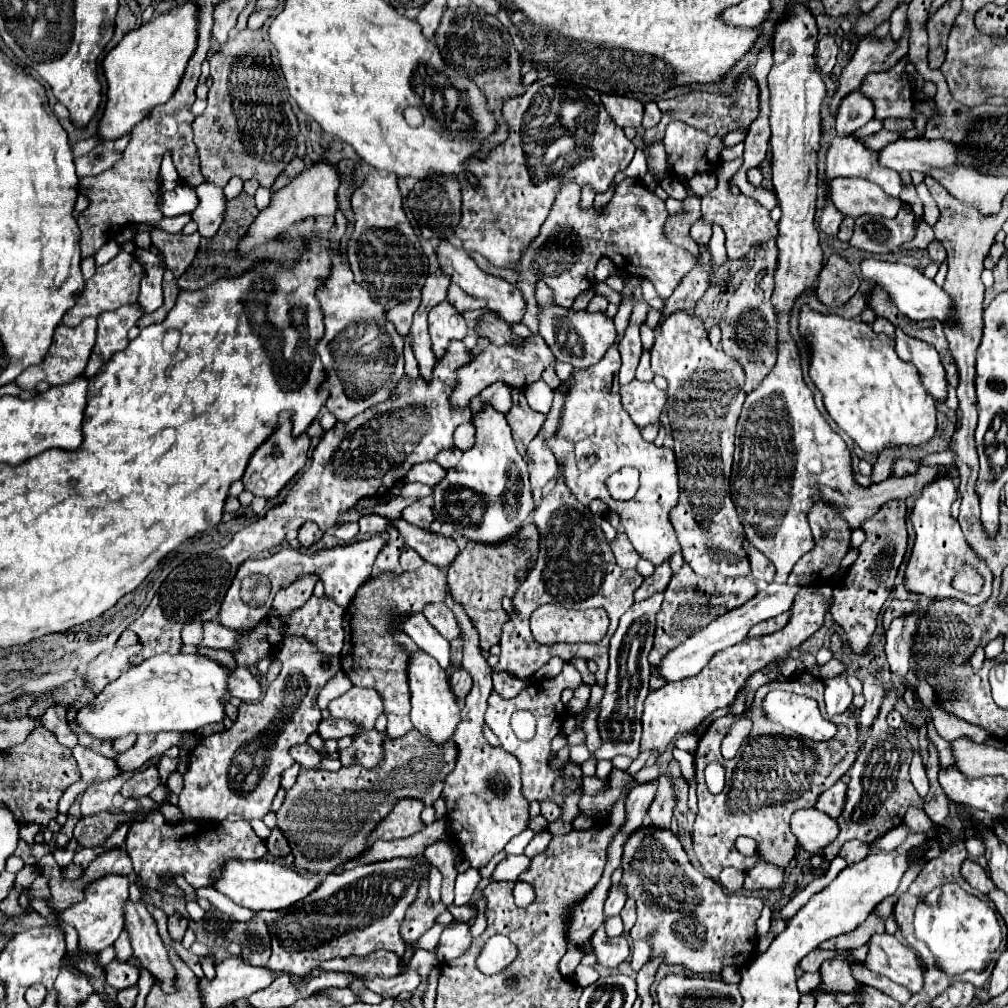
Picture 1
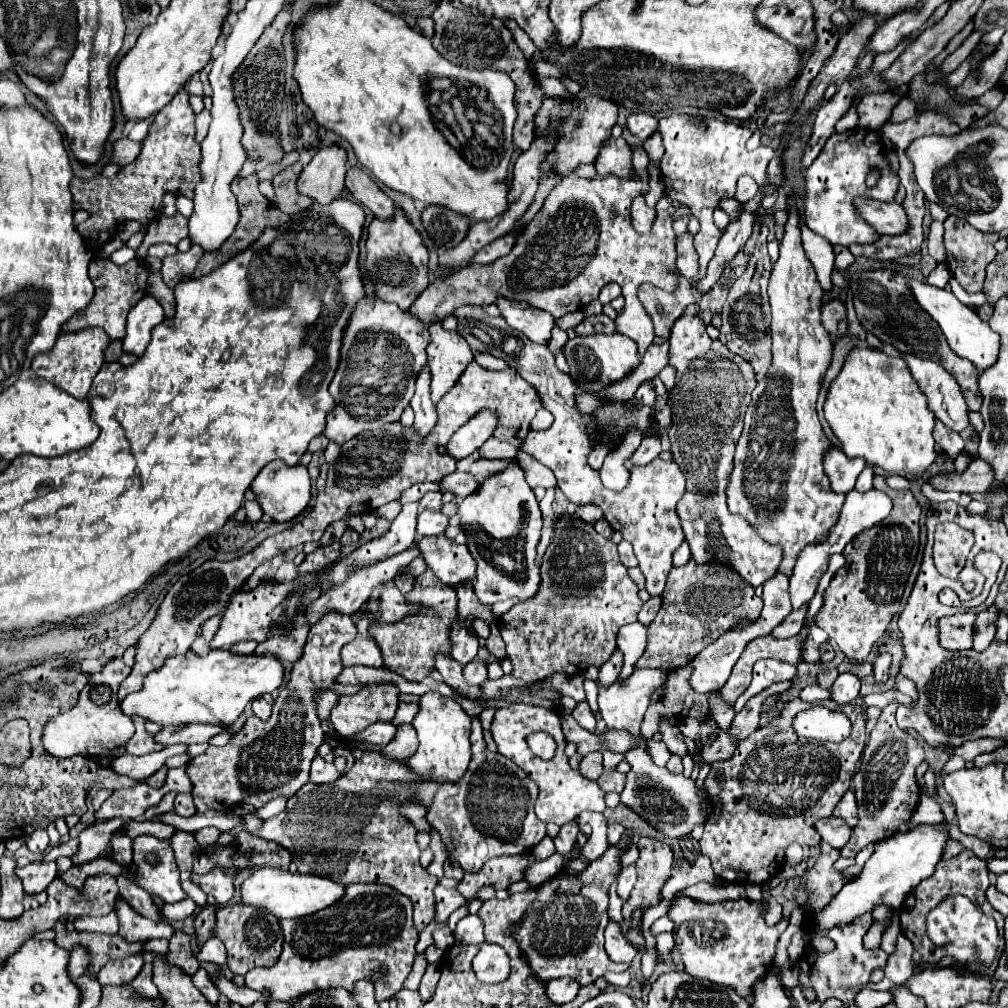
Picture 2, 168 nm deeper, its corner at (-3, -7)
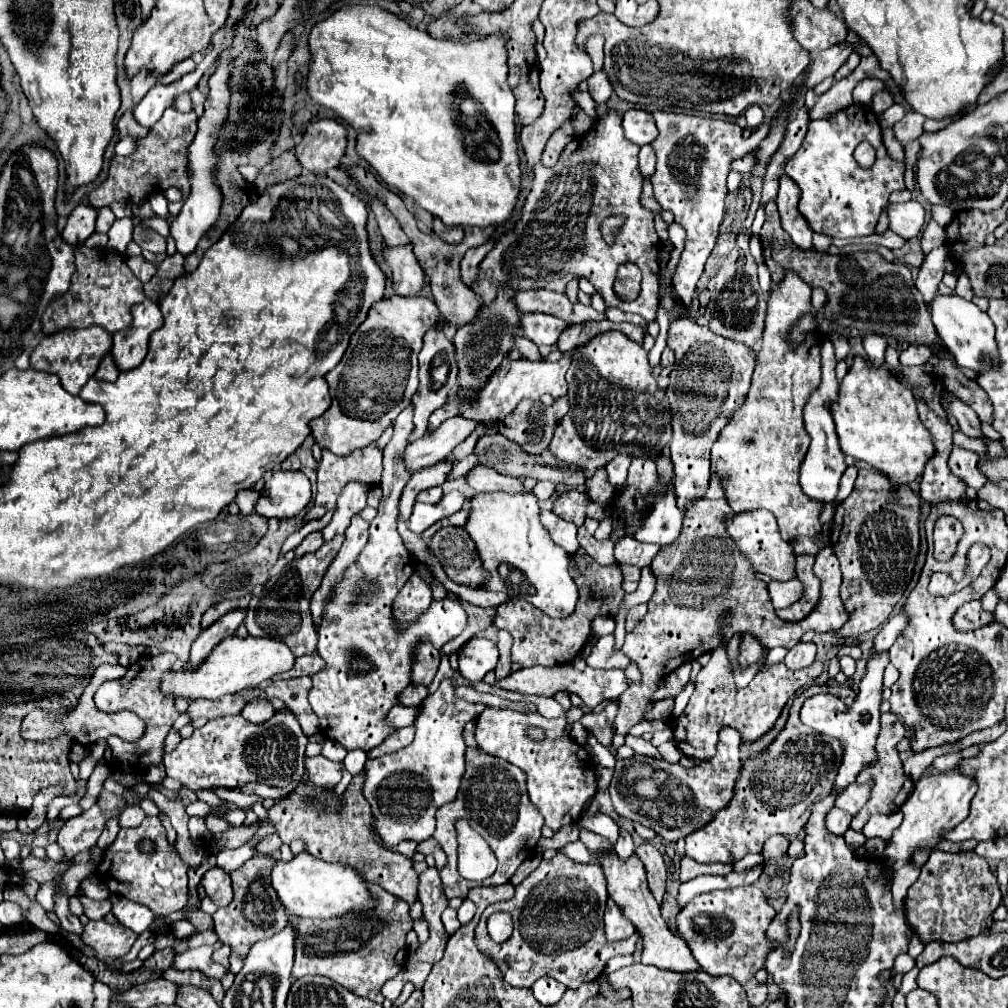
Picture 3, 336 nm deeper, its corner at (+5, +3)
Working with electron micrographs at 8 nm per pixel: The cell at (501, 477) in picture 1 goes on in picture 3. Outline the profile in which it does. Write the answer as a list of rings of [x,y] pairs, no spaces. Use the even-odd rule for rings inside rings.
[[[478,493],[474,499],[470,499],[470,505],[472,509],[466,523],[466,531],[476,541],[480,559],[484,561],[484,569],[488,569],[492,575],[488,579],[488,585],[484,587],[490,591],[504,591],[512,599],[528,601],[550,617],[572,615],[580,599],[580,591],[568,571],[568,553],[552,541],[550,533],[540,523],[540,507],[536,497],[532,497],[532,493]]]

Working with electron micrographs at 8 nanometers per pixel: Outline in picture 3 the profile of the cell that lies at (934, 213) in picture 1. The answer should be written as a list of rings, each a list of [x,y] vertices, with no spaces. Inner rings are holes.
[[[930,221],[922,233],[922,253],[924,257],[936,249],[936,247],[942,247],[946,243],[946,231],[944,227],[940,227],[936,221]]]

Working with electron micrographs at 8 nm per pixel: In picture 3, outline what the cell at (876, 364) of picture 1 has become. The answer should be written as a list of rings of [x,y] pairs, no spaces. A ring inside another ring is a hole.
[[[854,357],[850,371],[840,383],[840,397],[832,403],[836,435],[844,455],[866,461],[870,467],[884,473],[896,493],[900,485],[912,483],[924,473],[926,463],[936,453],[936,447],[932,443],[932,435],[918,417],[916,401],[908,385],[890,377],[886,369],[868,367],[868,361]]]

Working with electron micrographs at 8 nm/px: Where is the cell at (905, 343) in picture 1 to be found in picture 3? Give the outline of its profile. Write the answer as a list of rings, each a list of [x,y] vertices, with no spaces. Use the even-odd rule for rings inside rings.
[[[952,399],[952,403],[950,403],[948,407],[950,407],[950,413],[956,417],[958,427],[960,427],[960,431],[962,431],[964,435],[968,435],[968,437],[978,437],[978,439],[984,437],[982,431],[980,431],[982,421],[978,419],[978,415],[976,415],[968,405],[964,405],[960,399]]]

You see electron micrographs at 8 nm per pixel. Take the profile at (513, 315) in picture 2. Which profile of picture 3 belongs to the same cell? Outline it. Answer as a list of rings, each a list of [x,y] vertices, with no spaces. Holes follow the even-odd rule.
[[[532,313],[532,315],[522,315],[522,329],[524,335],[536,343],[536,345],[556,345],[560,333],[568,327],[568,321],[548,317],[544,313]]]

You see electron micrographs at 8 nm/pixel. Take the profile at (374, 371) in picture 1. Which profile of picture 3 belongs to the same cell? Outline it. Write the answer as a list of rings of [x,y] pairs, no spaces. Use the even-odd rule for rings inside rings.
[[[394,295],[390,299],[380,301],[378,305],[372,305],[368,319],[360,325],[360,329],[352,335],[352,341],[342,357],[342,361],[326,375],[332,395],[330,409],[318,417],[316,421],[310,421],[310,431],[314,441],[322,447],[332,451],[338,457],[346,457],[356,449],[368,447],[372,441],[376,441],[388,425],[394,423],[398,413],[406,409],[412,401],[412,395],[418,389],[418,351],[422,349],[422,339],[428,329],[436,323],[436,317],[440,317],[440,311],[436,309],[436,303],[426,297],[400,297]]]

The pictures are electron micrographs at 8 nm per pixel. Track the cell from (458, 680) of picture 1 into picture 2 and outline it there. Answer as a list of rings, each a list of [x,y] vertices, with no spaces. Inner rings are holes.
[[[468,663],[464,667],[464,679],[472,685],[480,685],[486,681],[486,665],[484,663]]]

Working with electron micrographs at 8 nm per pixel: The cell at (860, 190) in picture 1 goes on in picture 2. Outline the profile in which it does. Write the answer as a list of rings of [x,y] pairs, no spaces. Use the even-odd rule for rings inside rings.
[[[856,197],[854,205],[862,219],[872,225],[880,235],[900,235],[908,229],[906,213],[896,201],[882,203],[870,197]]]

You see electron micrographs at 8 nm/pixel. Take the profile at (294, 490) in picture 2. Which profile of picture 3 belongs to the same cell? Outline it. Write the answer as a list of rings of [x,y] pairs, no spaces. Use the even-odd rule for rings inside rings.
[[[276,471],[264,483],[256,513],[266,519],[292,519],[312,499],[310,481],[302,471]]]

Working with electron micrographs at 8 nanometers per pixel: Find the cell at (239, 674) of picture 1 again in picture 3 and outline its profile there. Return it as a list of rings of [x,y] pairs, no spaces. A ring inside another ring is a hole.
[[[254,699],[254,701],[250,701],[250,703],[242,709],[242,717],[244,717],[246,721],[250,721],[250,723],[256,723],[256,725],[266,723],[274,713],[276,713],[276,711],[274,711],[272,703],[266,701],[266,699]]]

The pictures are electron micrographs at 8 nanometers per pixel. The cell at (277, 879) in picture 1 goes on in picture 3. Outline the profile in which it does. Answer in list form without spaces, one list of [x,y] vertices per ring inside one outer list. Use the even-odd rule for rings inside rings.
[[[306,851],[296,855],[290,863],[278,861],[276,869],[272,869],[272,885],[286,911],[298,917],[330,919],[376,909],[376,901],[372,899],[366,881],[360,873],[356,873],[356,869],[340,863],[326,863]]]

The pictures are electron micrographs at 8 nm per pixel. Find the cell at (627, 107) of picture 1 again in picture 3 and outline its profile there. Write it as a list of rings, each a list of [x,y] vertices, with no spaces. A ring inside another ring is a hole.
[[[628,109],[624,113],[624,135],[626,139],[634,141],[636,145],[648,145],[658,137],[658,129],[654,123],[652,113],[640,111],[640,109]]]

